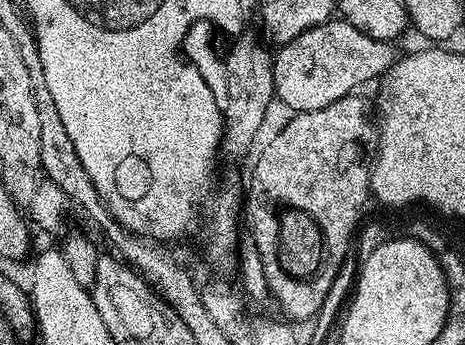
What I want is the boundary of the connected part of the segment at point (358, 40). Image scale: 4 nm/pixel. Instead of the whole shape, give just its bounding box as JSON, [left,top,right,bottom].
[272,17,396,113]

